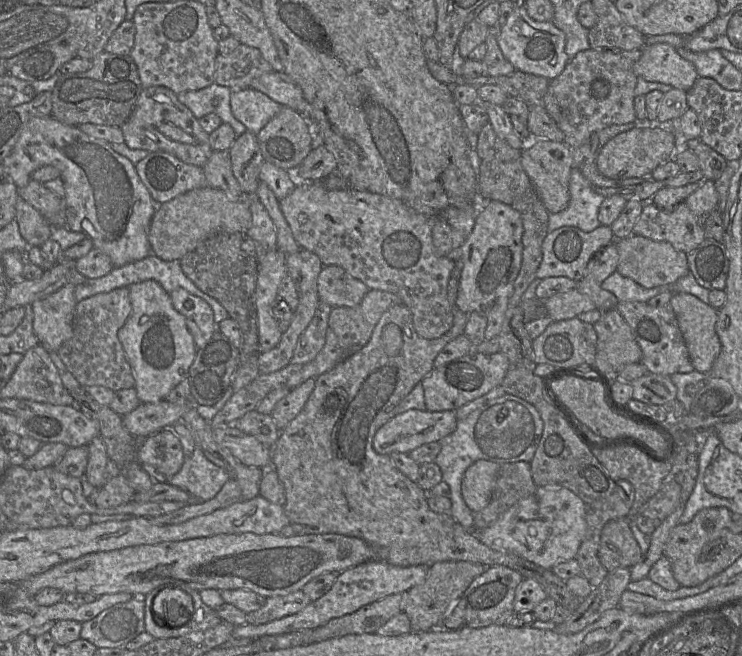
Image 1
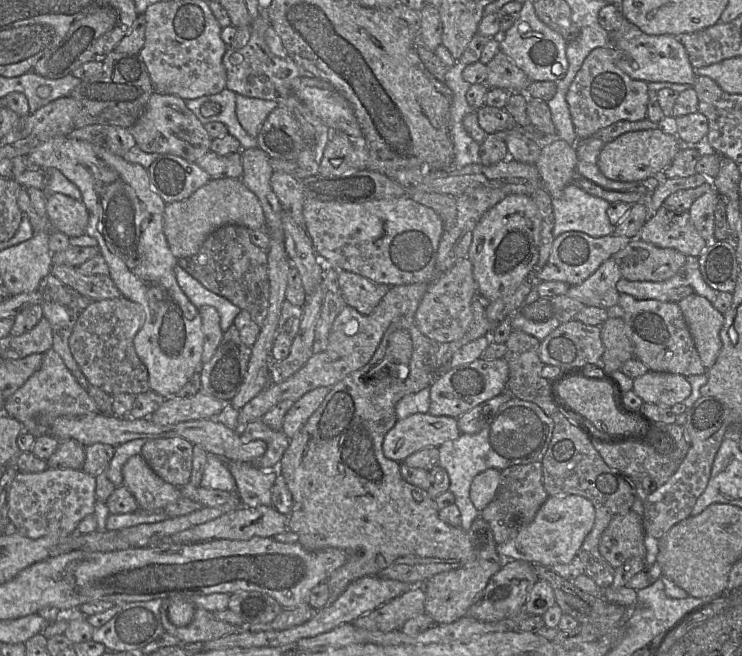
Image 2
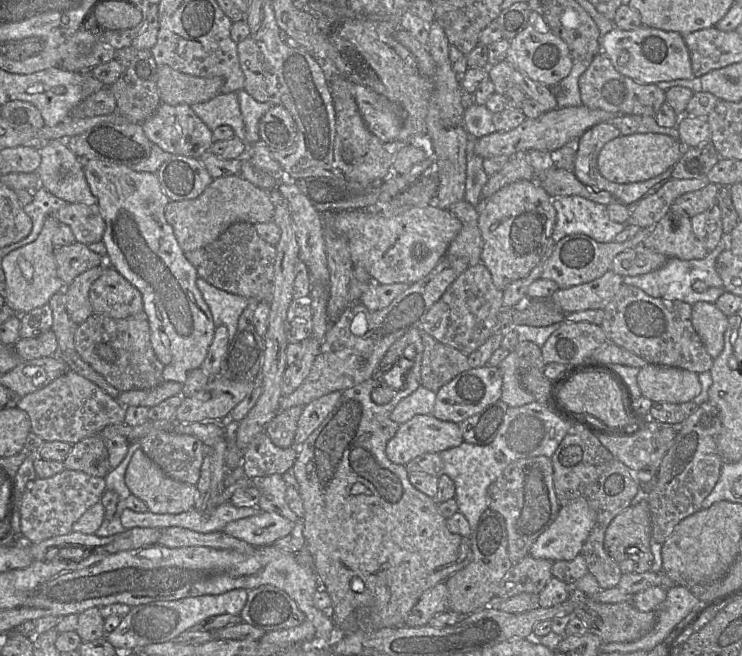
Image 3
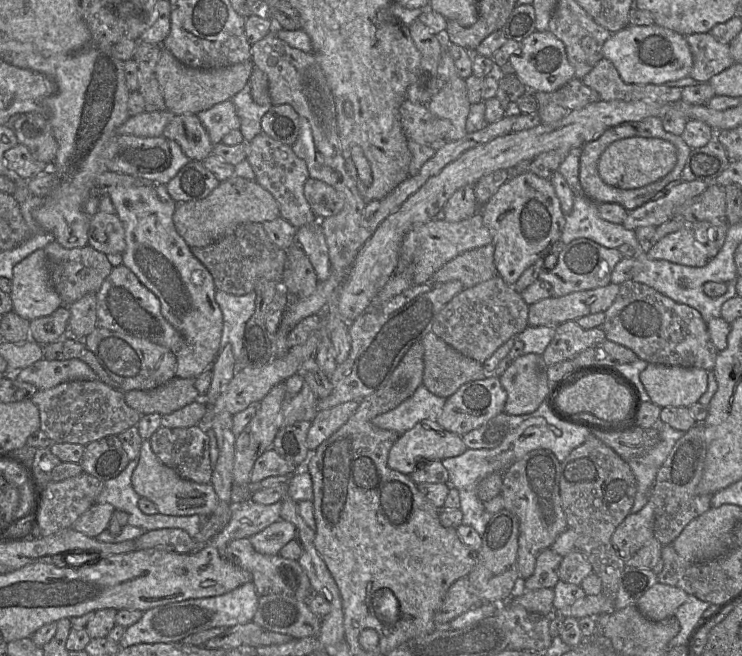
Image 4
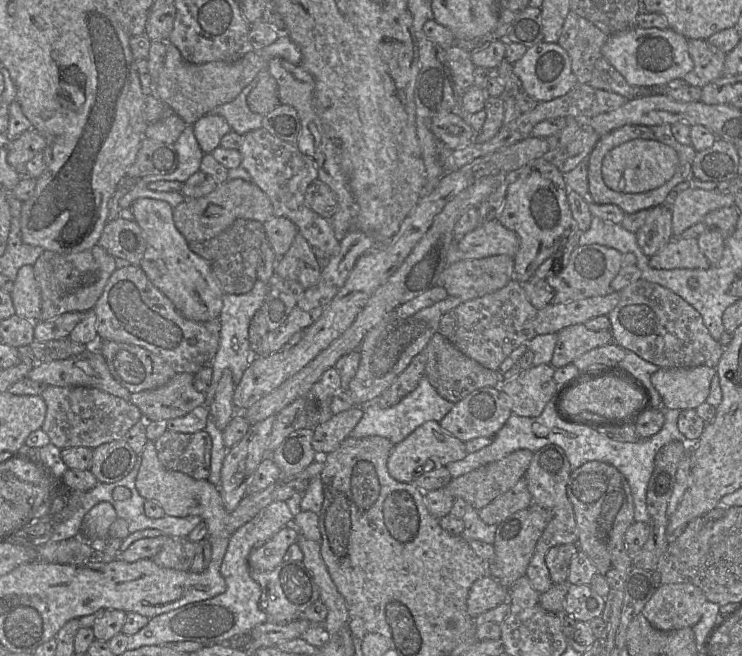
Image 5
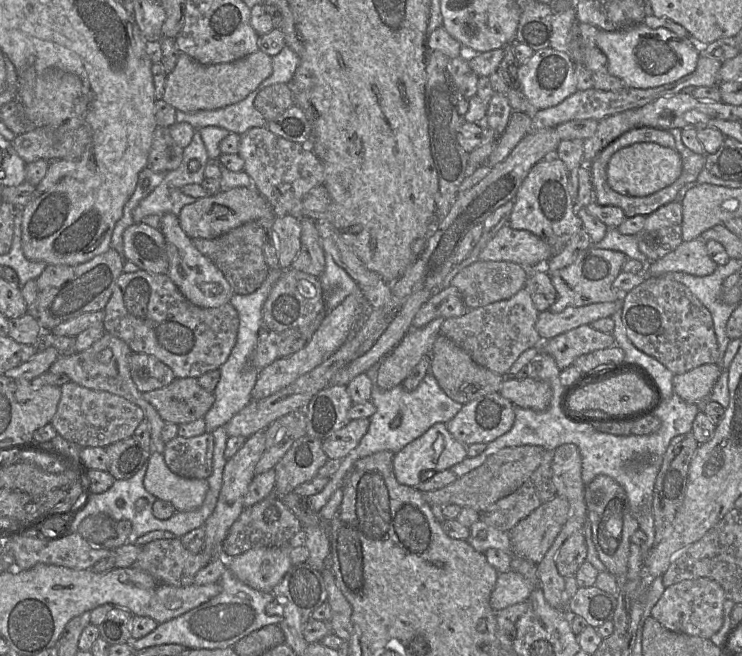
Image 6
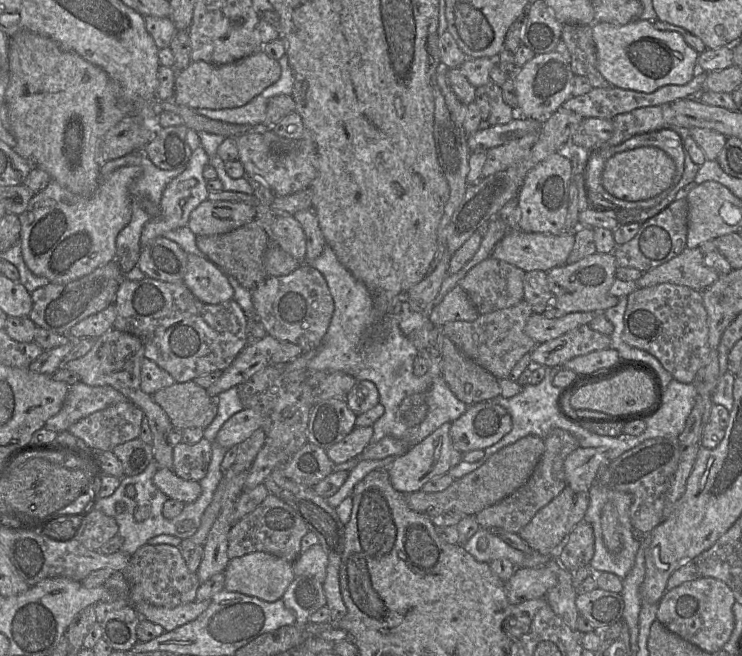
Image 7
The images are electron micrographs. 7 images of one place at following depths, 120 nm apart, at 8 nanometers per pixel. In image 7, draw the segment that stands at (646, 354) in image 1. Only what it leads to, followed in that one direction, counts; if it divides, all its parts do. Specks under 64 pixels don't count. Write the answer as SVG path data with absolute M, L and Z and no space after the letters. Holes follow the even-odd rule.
M671 283L638 288L627 296L623 321L623 341L653 355L681 383L694 383L698 371L708 362L707 312L702 292Z

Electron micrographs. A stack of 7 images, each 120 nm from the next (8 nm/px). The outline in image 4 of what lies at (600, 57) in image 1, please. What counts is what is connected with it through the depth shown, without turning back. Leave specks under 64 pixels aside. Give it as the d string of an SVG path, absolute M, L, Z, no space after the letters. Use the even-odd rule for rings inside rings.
M603 57L582 80L598 92L603 101L649 100L657 103L674 103L681 100L682 88L665 84L626 83L614 64Z

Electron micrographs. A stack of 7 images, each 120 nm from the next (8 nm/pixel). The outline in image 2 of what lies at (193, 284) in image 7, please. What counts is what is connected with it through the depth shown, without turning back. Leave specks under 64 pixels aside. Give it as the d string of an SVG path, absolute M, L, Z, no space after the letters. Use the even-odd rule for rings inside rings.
M67 136L52 138L38 145L26 158L30 168L57 169L80 190L81 201L89 213L85 234L97 240L99 254L105 260L109 276L121 295L142 307L144 321L134 338L134 347L147 367L149 390L165 398L172 397L202 365L202 319L198 308L177 283L174 269L178 259L172 254L163 230L166 203L153 190L147 169L89 142Z

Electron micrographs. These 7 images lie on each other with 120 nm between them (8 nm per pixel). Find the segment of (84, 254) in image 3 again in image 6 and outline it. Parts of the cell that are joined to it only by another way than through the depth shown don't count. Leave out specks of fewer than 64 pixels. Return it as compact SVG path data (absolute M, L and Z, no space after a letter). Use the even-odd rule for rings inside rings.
M110 248L105 253L78 265L46 265L41 275L34 280L36 299L28 306L27 313L38 322L43 331L51 331L57 325L82 314L104 310L118 277L123 273L123 263L124 258L117 251Z

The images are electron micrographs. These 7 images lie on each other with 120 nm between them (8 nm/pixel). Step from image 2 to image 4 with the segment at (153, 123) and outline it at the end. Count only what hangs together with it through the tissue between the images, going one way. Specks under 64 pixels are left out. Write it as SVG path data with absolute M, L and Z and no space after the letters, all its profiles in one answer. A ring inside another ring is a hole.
M196 114L174 115L163 137L177 142L190 160L203 161L215 146Z

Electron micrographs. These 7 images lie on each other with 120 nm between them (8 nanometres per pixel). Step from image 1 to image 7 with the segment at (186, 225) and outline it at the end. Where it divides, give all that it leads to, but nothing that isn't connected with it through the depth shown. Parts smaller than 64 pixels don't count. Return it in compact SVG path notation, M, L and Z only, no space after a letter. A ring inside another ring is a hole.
M206 199L190 213L187 227L196 236L212 236L230 232L255 218L255 208L245 202Z

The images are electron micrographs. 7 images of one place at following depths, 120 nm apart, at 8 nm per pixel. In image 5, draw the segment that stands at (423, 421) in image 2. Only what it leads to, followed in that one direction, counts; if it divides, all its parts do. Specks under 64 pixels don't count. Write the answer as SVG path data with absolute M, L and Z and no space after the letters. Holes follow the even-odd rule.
M427 421L394 446L388 458L387 468L395 480L402 483L414 483L417 471L419 475L424 471L446 466L451 462L462 460L467 454L465 442L444 431L438 422Z

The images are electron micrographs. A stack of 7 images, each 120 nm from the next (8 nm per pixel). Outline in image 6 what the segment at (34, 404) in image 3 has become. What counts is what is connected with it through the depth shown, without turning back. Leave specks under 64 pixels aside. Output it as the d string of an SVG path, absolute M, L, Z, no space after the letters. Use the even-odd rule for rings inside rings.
M72 381L60 386L61 398L50 422L57 435L85 447L105 448L110 444L132 437L145 418L137 405L107 391L92 390Z

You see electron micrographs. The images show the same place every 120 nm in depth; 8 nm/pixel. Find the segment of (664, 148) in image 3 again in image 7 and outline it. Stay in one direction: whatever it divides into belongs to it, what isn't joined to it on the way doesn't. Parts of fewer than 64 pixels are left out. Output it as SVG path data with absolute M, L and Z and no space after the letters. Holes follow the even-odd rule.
M653 146L635 148L613 155L605 163L602 185L612 196L629 202L648 200L670 188L676 173L673 159Z

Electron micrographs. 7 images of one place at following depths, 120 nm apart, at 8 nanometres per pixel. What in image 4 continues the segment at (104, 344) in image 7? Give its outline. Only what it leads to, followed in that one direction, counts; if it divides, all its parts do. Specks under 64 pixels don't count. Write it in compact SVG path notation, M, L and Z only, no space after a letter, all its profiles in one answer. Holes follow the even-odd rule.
M41 359L13 375L20 381L35 385L38 390L51 389L69 381L99 380L93 369L79 359Z

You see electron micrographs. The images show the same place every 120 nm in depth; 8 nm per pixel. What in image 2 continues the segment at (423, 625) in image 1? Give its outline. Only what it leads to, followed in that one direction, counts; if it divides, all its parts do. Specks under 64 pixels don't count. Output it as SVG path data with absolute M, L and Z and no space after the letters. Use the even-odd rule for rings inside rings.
M478 516L474 520L468 537L476 552L474 565L436 574L423 585L417 585L423 586L425 592L425 614L436 624L449 624L465 617L470 607L480 598L490 579L504 566L505 559L498 554L493 532L483 518Z

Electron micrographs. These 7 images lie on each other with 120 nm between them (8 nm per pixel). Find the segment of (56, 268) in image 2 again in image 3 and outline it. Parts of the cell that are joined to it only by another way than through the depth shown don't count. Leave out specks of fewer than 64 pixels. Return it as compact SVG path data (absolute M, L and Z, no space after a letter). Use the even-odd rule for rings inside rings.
M106 266L89 290L94 313L116 319L124 319L143 313L140 291L116 269Z

